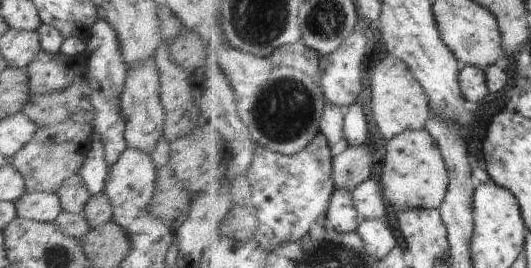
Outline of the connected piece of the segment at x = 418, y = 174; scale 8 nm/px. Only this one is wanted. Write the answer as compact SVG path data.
M426 128L408 130L388 141L382 172L382 186L386 200L403 210L440 209L448 194L451 177L442 148Z

